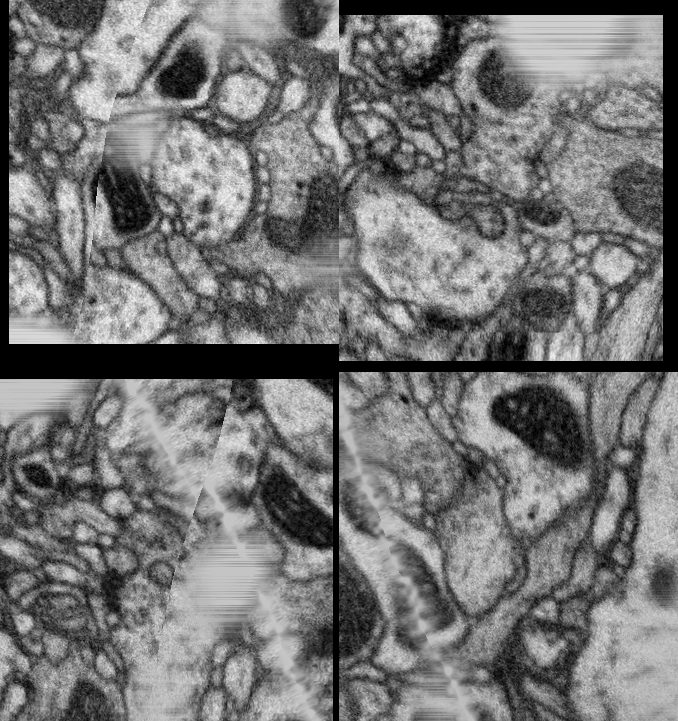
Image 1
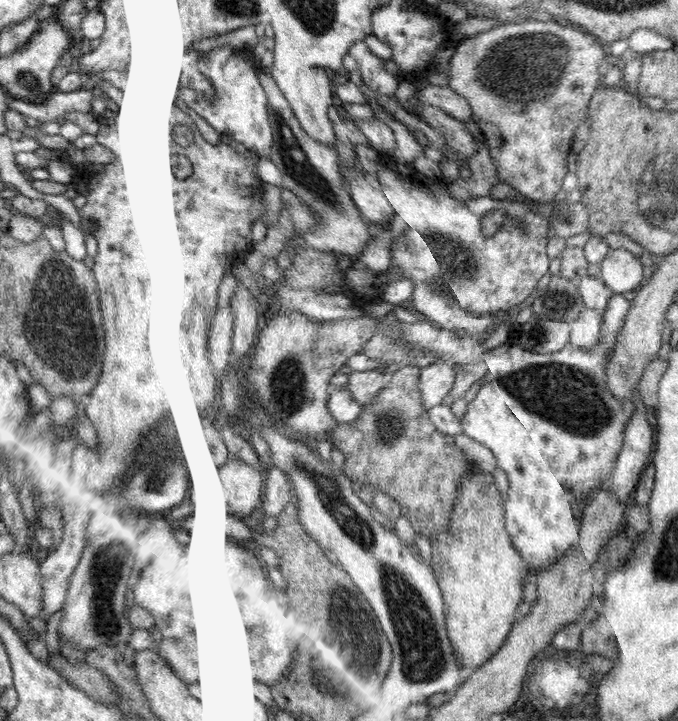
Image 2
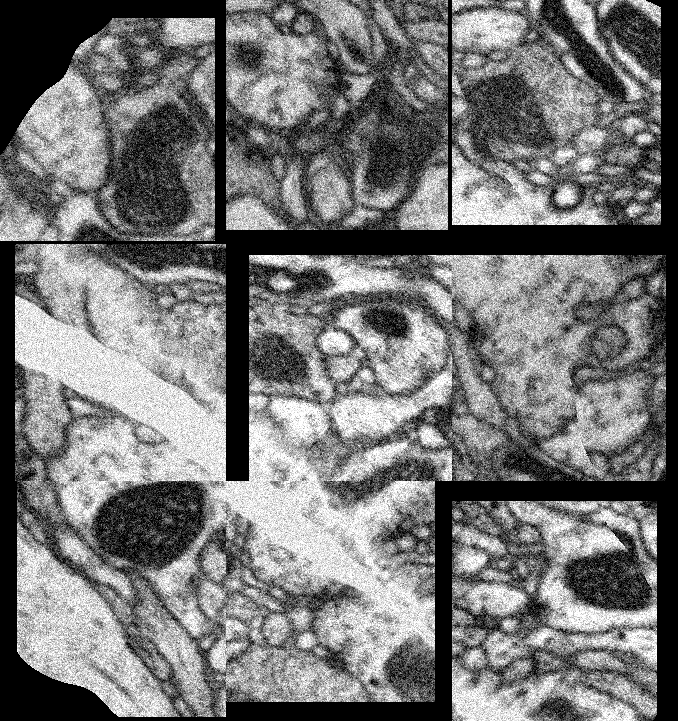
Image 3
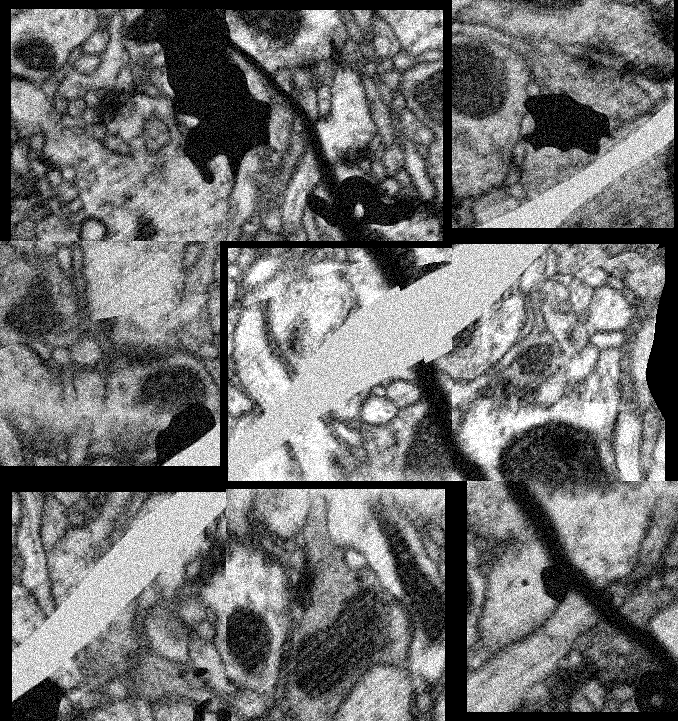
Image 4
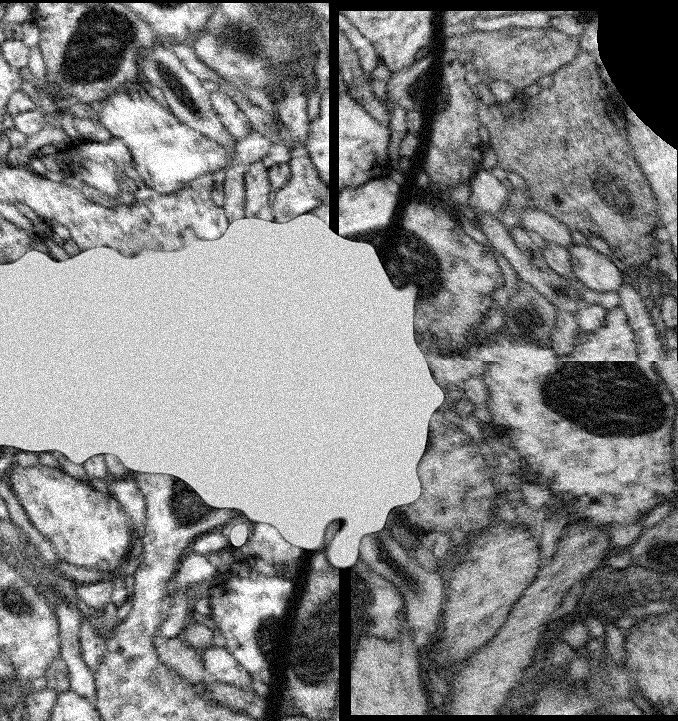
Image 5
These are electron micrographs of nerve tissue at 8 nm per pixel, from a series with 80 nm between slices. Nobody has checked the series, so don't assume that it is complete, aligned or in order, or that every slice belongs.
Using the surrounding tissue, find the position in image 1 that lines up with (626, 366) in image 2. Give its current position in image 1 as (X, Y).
(617, 386)

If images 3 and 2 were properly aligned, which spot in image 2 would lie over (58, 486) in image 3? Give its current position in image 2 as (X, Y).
(596, 494)

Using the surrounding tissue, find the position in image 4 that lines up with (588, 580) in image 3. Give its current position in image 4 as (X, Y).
(287, 31)

